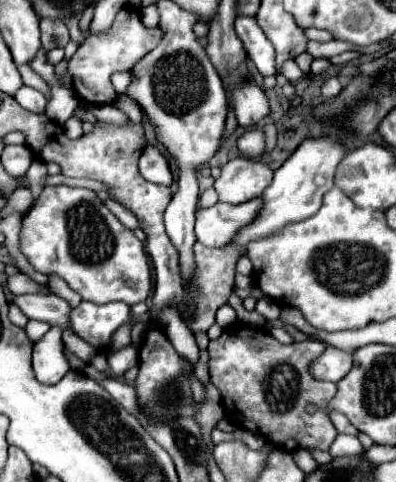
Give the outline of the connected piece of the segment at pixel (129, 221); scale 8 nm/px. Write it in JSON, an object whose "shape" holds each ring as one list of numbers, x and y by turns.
{"shape":[[104,200,103,201,108,209,120,220,120,222,126,226,126,228,135,230,140,227,140,223,137,217,120,203,114,200]]}

